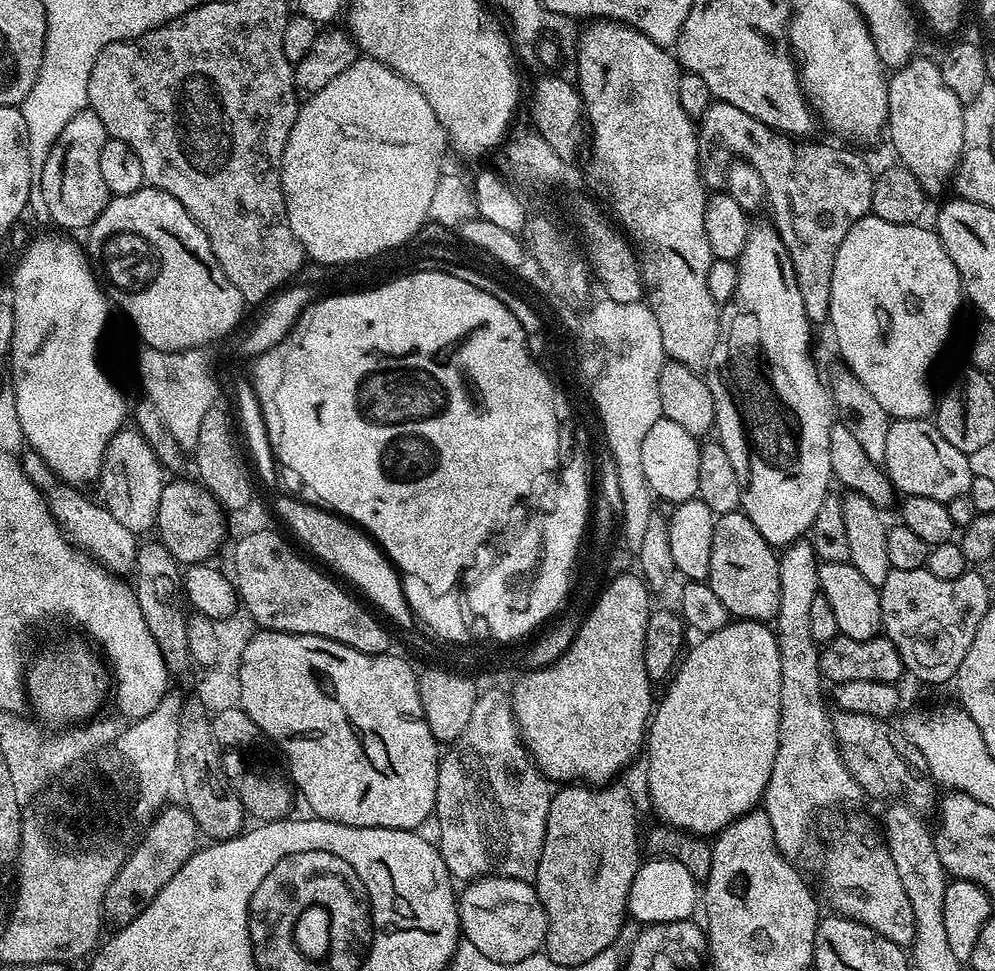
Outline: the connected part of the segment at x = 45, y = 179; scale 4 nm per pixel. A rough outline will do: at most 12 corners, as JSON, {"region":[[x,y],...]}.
{"region":[[86,107],[38,172],[59,229],[91,229],[110,193],[98,158],[109,139]]}

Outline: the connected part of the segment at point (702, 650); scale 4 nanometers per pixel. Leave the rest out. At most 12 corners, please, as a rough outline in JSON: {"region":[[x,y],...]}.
{"region":[[687,649],[646,733],[656,820],[715,837],[764,799],[780,651]]}

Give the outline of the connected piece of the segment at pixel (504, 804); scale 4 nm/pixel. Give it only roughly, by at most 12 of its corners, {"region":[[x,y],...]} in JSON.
{"region":[[455,741],[440,857],[535,881],[553,798],[523,743]]}

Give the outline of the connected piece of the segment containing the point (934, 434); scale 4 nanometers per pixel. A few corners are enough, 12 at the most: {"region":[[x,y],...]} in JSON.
{"region":[[893,419],[882,467],[897,493],[967,496],[969,453],[931,419]]}

